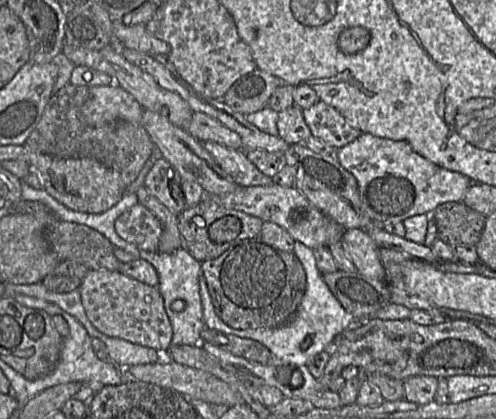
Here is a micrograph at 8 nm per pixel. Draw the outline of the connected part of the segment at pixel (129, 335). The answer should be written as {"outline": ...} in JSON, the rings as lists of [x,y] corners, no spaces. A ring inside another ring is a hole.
{"outline":[[[95,269],[88,271],[78,290],[87,318],[103,334],[156,350],[171,347],[173,328],[158,287],[119,271]]]}

